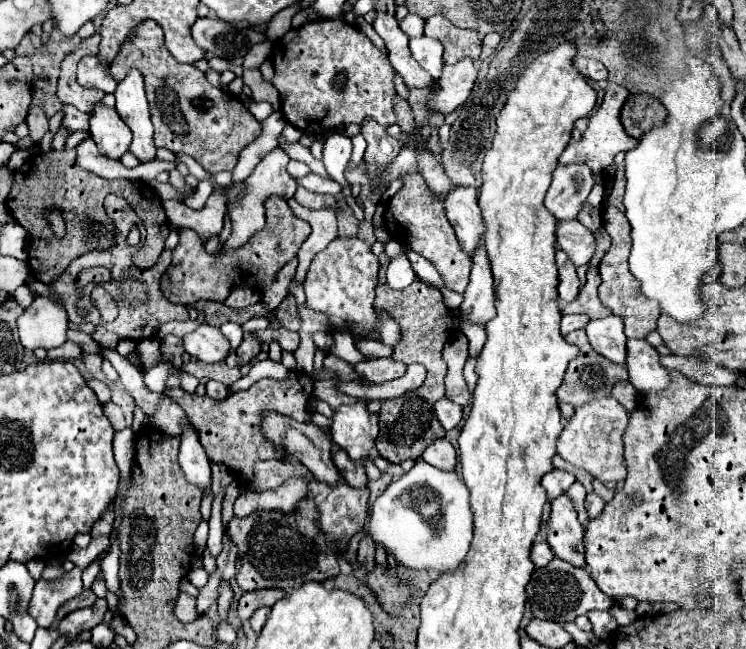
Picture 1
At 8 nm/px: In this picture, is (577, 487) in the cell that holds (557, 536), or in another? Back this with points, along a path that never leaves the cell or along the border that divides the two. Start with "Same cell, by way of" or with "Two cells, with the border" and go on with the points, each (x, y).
Two cells, with the border (566, 494), (567, 497), (569, 497), (569, 499), (571, 499), (571, 501), (573, 502), (575, 511), (577, 511), (578, 520), (583, 525), (584, 529)

